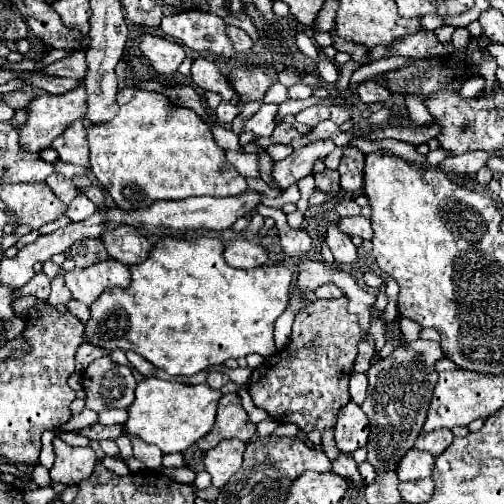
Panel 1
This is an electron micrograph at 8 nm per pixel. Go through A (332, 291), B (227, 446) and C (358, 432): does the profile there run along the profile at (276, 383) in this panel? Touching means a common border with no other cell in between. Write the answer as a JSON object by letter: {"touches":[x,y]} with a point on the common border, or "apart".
{"A":{"touches":[332,298]},"B":"apart","C":{"touches":[338,412]}}

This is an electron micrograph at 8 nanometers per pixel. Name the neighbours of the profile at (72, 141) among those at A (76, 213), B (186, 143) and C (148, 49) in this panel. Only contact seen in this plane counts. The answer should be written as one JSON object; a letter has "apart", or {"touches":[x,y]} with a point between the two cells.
{"A":"apart","B":{"touches":[88,145]},"C":"apart"}

